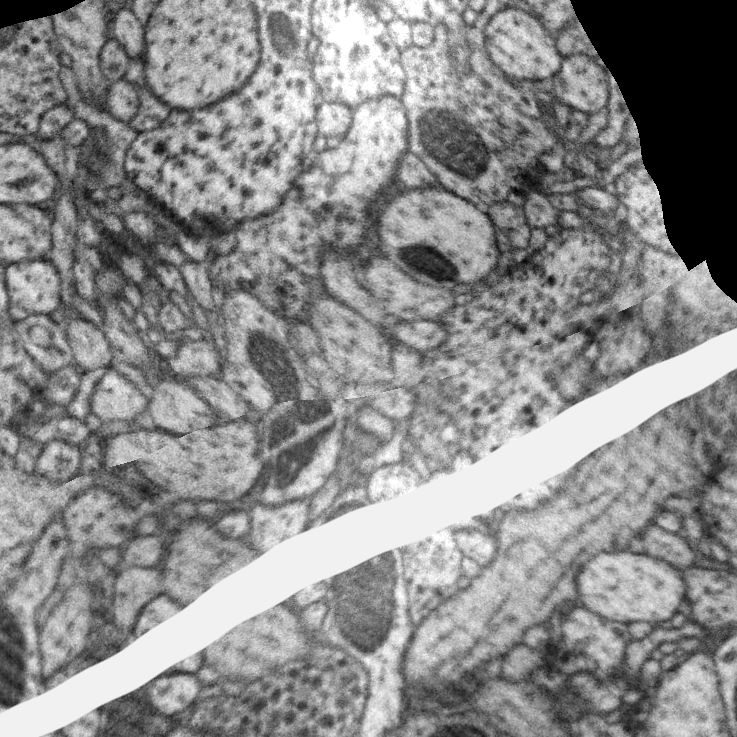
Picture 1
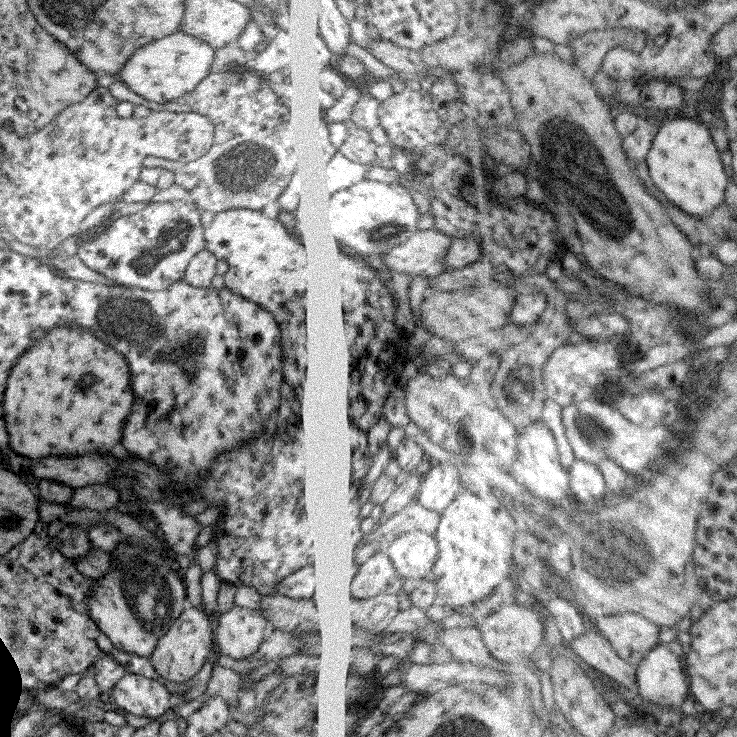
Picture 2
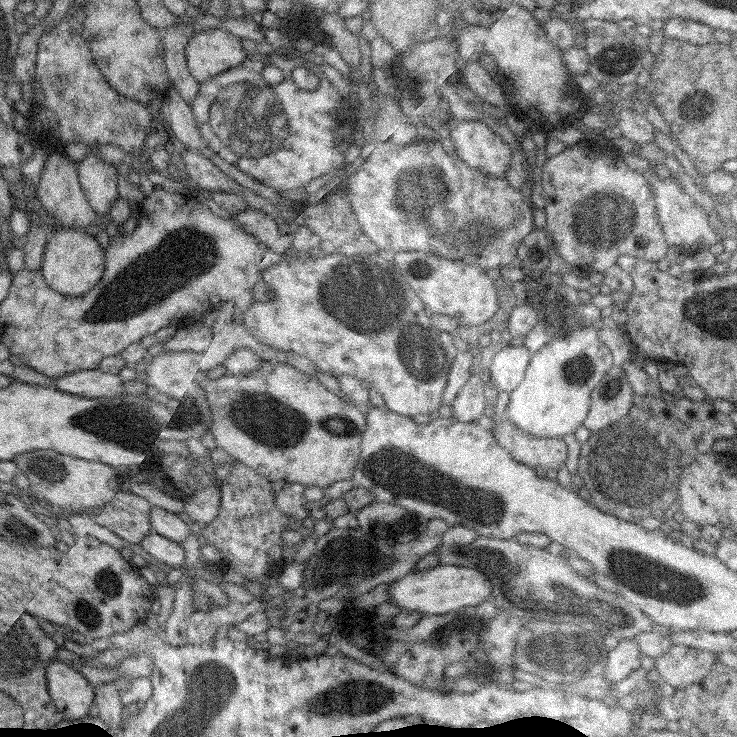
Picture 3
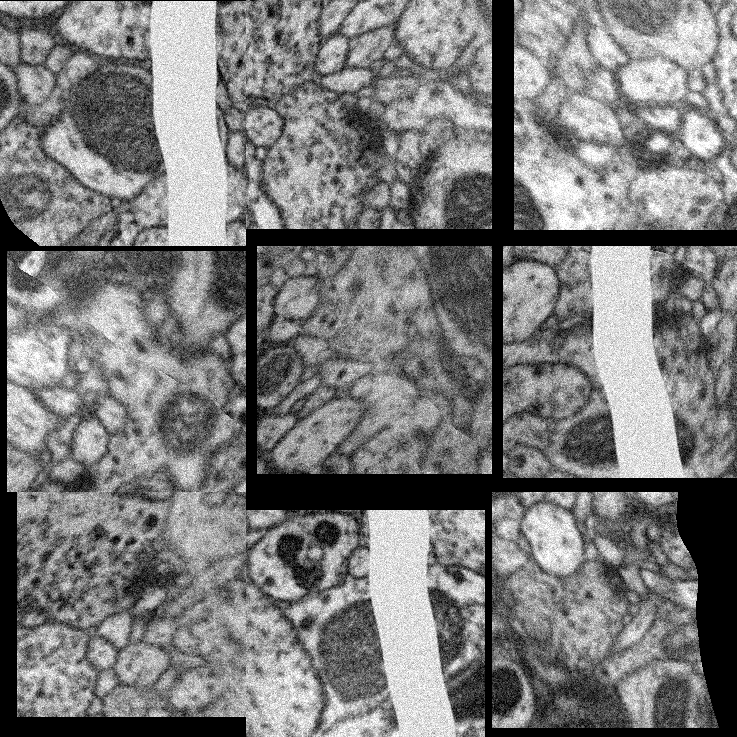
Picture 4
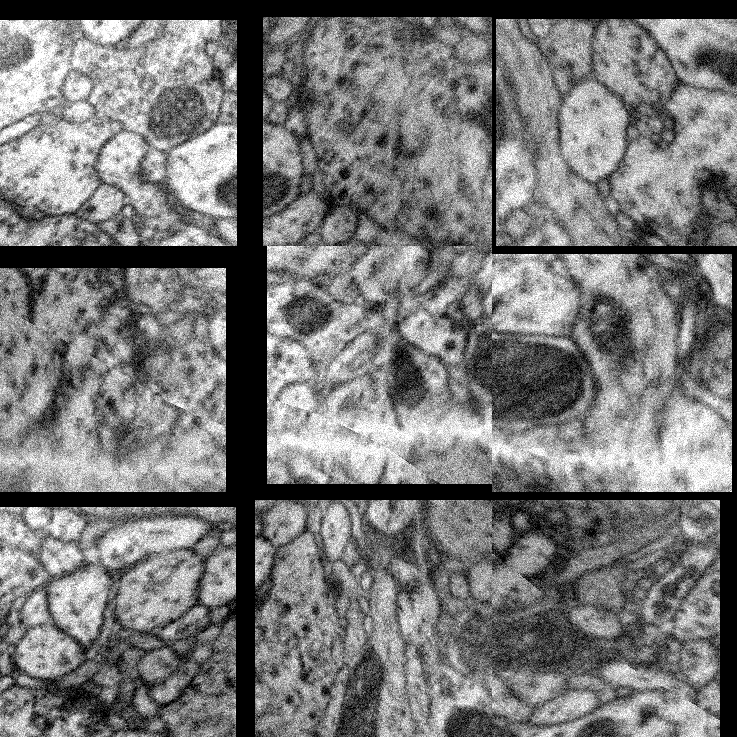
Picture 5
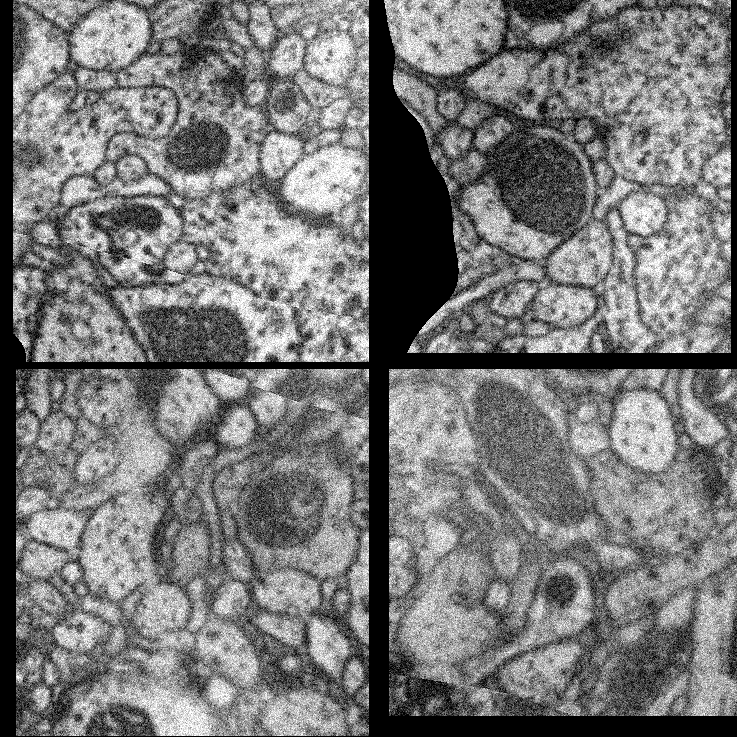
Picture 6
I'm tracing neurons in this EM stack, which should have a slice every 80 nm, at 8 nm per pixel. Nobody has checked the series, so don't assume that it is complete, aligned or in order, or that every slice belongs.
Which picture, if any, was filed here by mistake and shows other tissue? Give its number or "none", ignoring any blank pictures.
3

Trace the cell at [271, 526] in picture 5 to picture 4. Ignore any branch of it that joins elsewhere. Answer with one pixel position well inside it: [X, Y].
[365, 51]

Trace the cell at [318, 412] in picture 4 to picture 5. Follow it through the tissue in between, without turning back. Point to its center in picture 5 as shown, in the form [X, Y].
[226, 172]

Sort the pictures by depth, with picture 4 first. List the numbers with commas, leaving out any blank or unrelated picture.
4, 6, 2, 1, 5

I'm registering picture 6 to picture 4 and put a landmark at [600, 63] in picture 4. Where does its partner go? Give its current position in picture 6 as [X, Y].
[240, 582]

